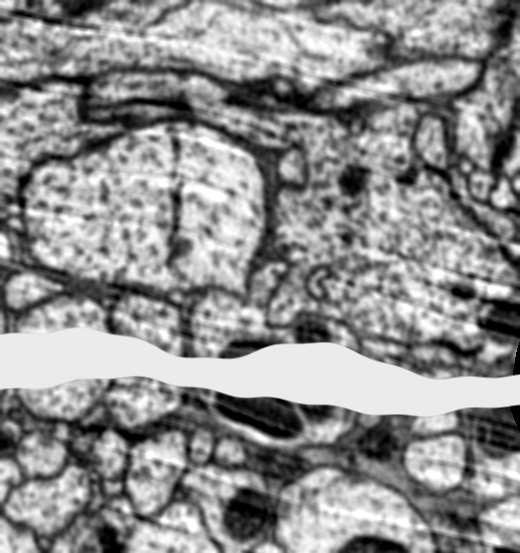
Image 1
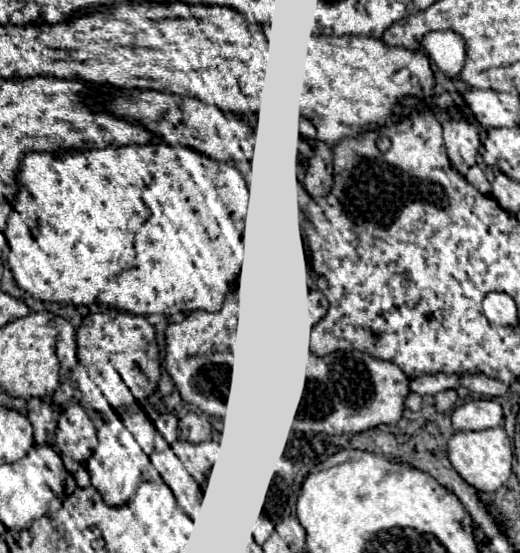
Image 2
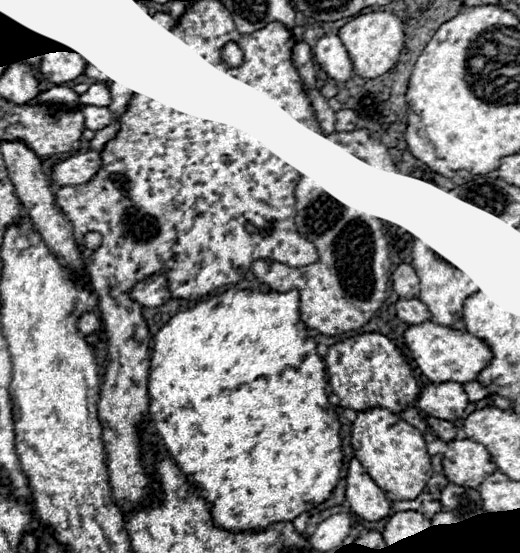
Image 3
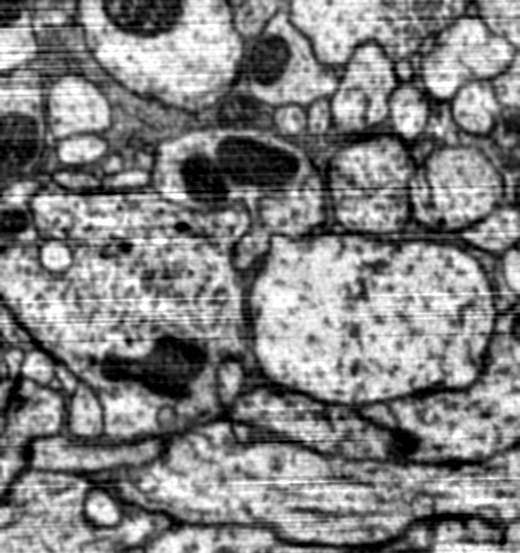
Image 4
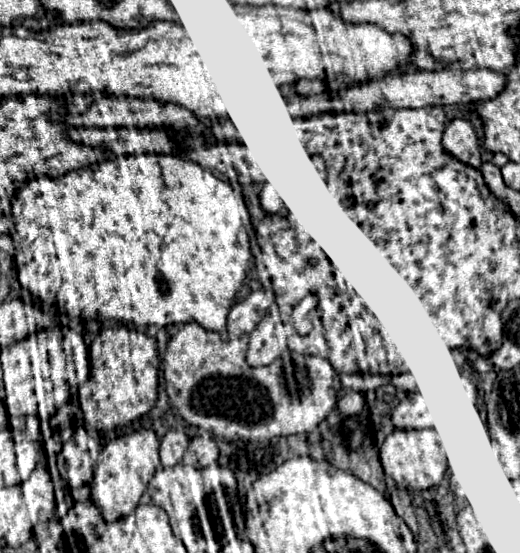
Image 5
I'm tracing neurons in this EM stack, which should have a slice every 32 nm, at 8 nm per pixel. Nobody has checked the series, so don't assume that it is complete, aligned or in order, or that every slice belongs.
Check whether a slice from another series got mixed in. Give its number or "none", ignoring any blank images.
none

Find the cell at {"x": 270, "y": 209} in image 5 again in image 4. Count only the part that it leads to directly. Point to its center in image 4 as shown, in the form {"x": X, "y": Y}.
{"x": 230, "y": 376}

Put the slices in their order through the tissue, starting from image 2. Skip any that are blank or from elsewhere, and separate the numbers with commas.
2, 4, 3, 1, 5

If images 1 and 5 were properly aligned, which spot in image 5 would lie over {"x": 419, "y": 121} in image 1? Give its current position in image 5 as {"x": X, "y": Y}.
{"x": 450, "y": 122}

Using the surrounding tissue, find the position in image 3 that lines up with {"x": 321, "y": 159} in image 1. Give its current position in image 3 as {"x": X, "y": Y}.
{"x": 133, "y": 264}

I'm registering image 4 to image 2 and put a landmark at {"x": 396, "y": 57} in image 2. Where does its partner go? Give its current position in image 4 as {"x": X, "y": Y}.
{"x": 153, "y": 502}

